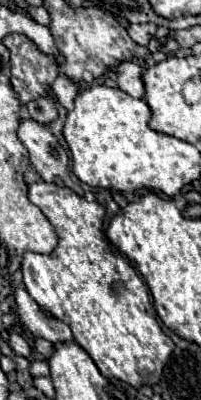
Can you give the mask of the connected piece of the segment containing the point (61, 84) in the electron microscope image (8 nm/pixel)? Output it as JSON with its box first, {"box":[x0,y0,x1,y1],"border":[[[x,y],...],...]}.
{"box":[51,73,79,111],"border":[[[61,73],[61,77],[57,77],[57,81],[53,83],[51,89],[53,89],[55,99],[57,99],[67,111],[71,111],[71,109],[73,109],[73,101],[75,101],[75,97],[77,97],[77,93],[79,93],[77,81],[69,81],[69,77],[65,77],[65,75]]]}

